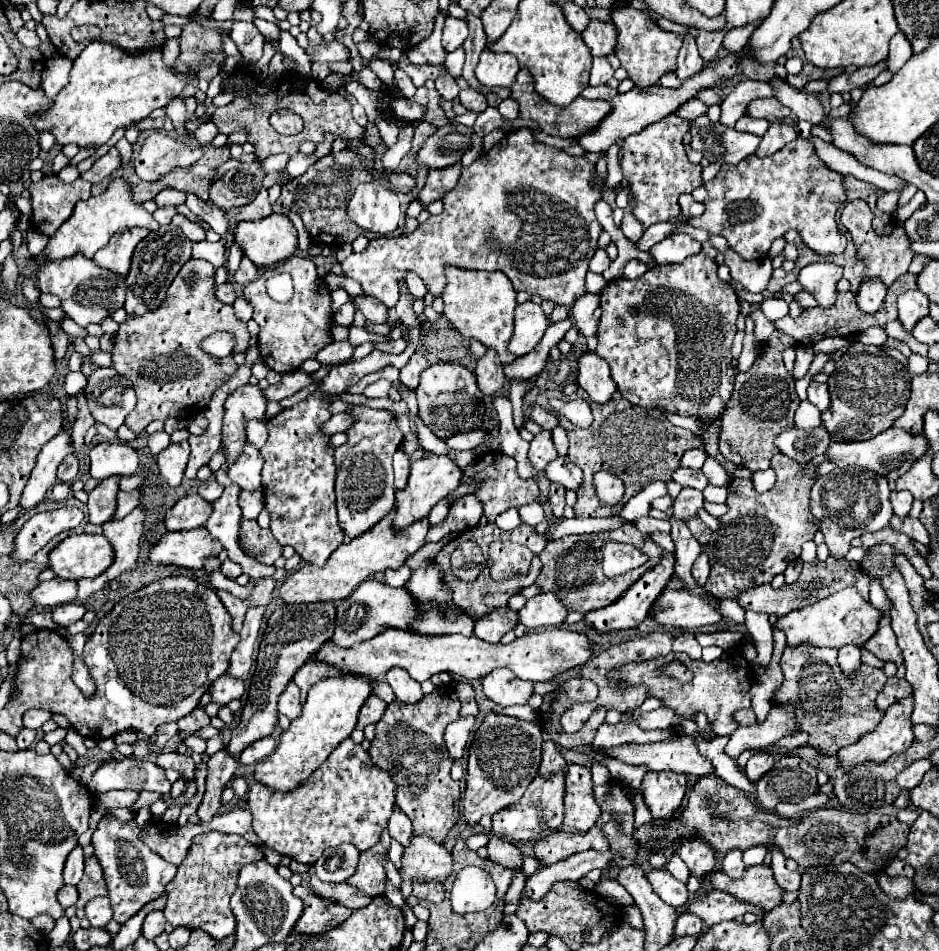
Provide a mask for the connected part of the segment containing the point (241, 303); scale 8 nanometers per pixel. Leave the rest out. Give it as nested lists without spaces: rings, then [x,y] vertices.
[[[239,296],[239,298],[235,300],[233,308],[235,308],[235,316],[238,319],[247,322],[252,318],[253,310],[251,310],[251,306],[247,306],[247,302],[245,302],[243,296]]]

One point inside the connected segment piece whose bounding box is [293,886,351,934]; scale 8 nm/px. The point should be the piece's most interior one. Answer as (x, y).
(318, 916)

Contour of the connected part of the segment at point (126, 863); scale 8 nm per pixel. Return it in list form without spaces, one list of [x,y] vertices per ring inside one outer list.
[[[105,814],[93,832],[91,844],[95,848],[95,856],[97,856],[99,864],[103,866],[109,900],[111,900],[111,908],[113,908],[113,918],[119,924],[127,922],[147,902],[155,900],[165,890],[167,882],[171,882],[171,878],[175,876],[175,870],[177,870],[177,866],[169,864],[157,852],[153,852],[149,846],[145,846],[143,838],[141,838],[143,832],[145,830],[135,820],[123,824],[113,814]]]

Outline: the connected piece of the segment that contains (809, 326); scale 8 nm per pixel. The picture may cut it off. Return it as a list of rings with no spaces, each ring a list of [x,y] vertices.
[[[907,272],[905,276],[899,278],[899,282],[895,282],[895,284],[891,286],[891,290],[887,290],[885,304],[883,304],[883,308],[881,308],[879,312],[875,312],[875,314],[865,314],[865,312],[861,312],[861,310],[857,308],[857,304],[855,304],[855,294],[853,294],[853,292],[839,292],[839,294],[837,294],[837,302],[835,302],[833,306],[829,306],[829,308],[819,308],[819,306],[817,306],[817,308],[807,308],[807,310],[803,310],[801,316],[797,316],[797,318],[783,316],[781,320],[775,320],[773,324],[775,324],[777,330],[783,330],[787,336],[791,336],[793,340],[801,342],[803,346],[811,346],[811,344],[815,344],[815,342],[819,342],[819,340],[823,340],[823,338],[827,338],[827,336],[837,336],[841,328],[847,328],[851,334],[857,334],[857,332],[863,332],[863,330],[869,328],[869,326],[885,326],[887,322],[897,320],[897,296],[899,296],[901,292],[909,290],[909,288],[917,288],[917,284],[915,284],[915,274],[909,274],[909,272]]]

